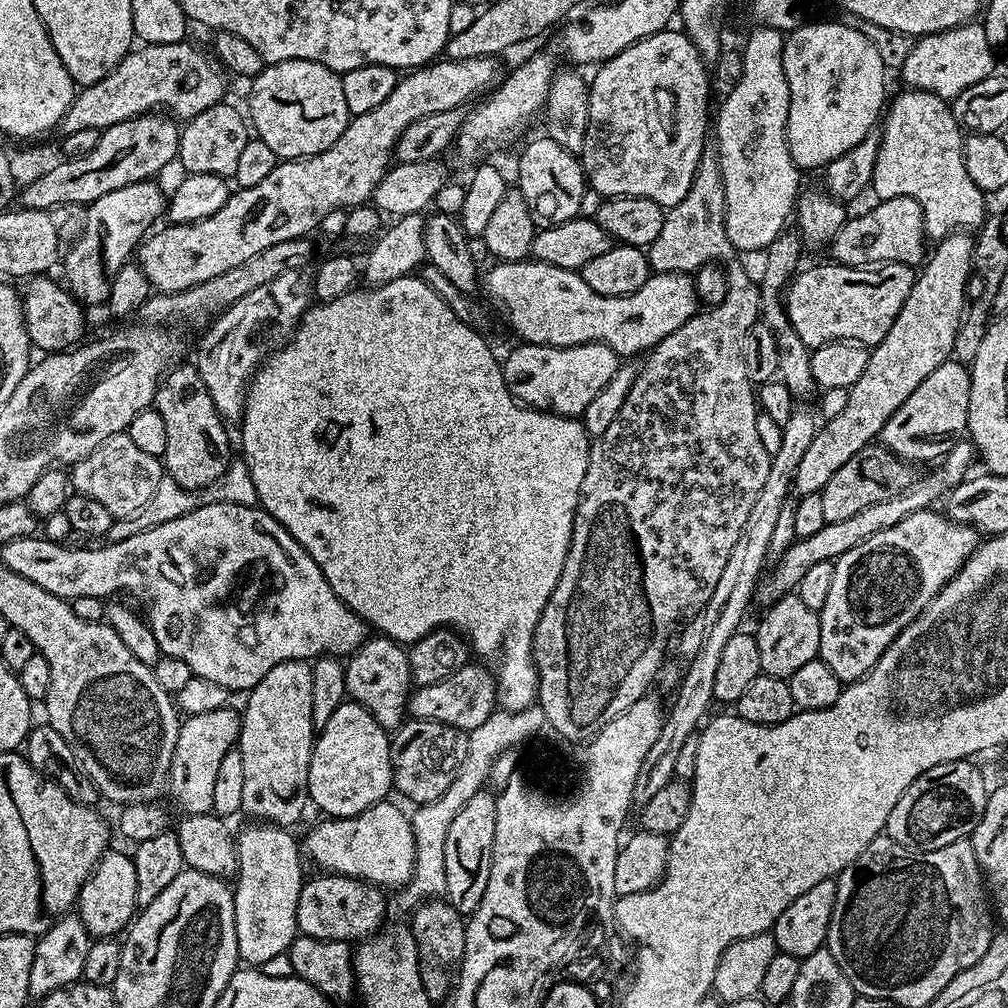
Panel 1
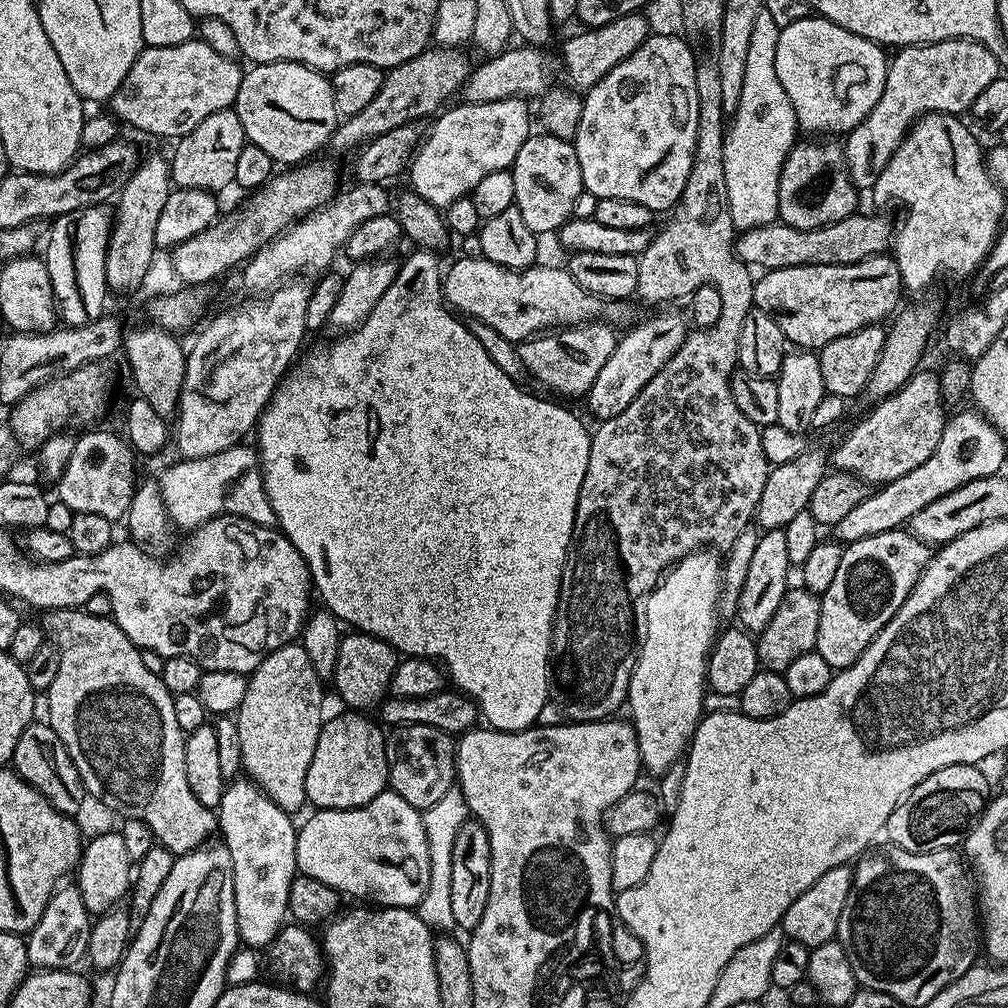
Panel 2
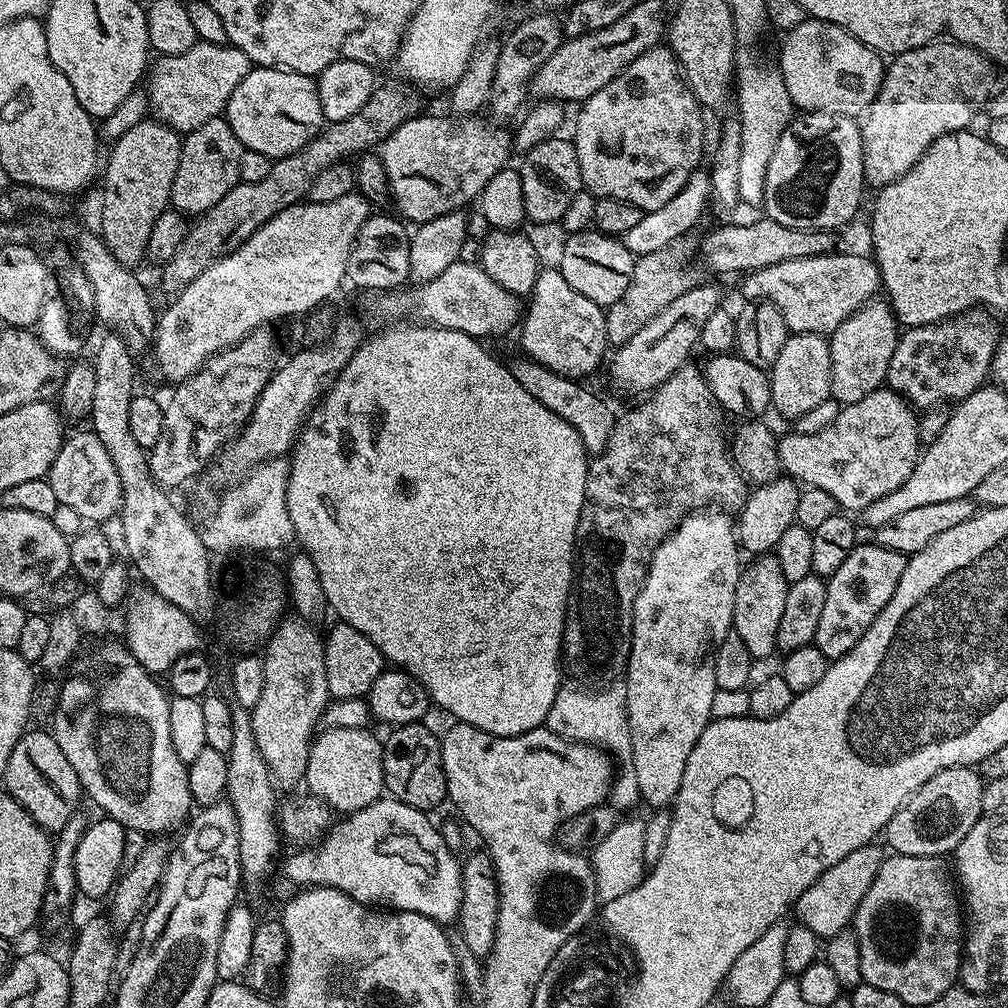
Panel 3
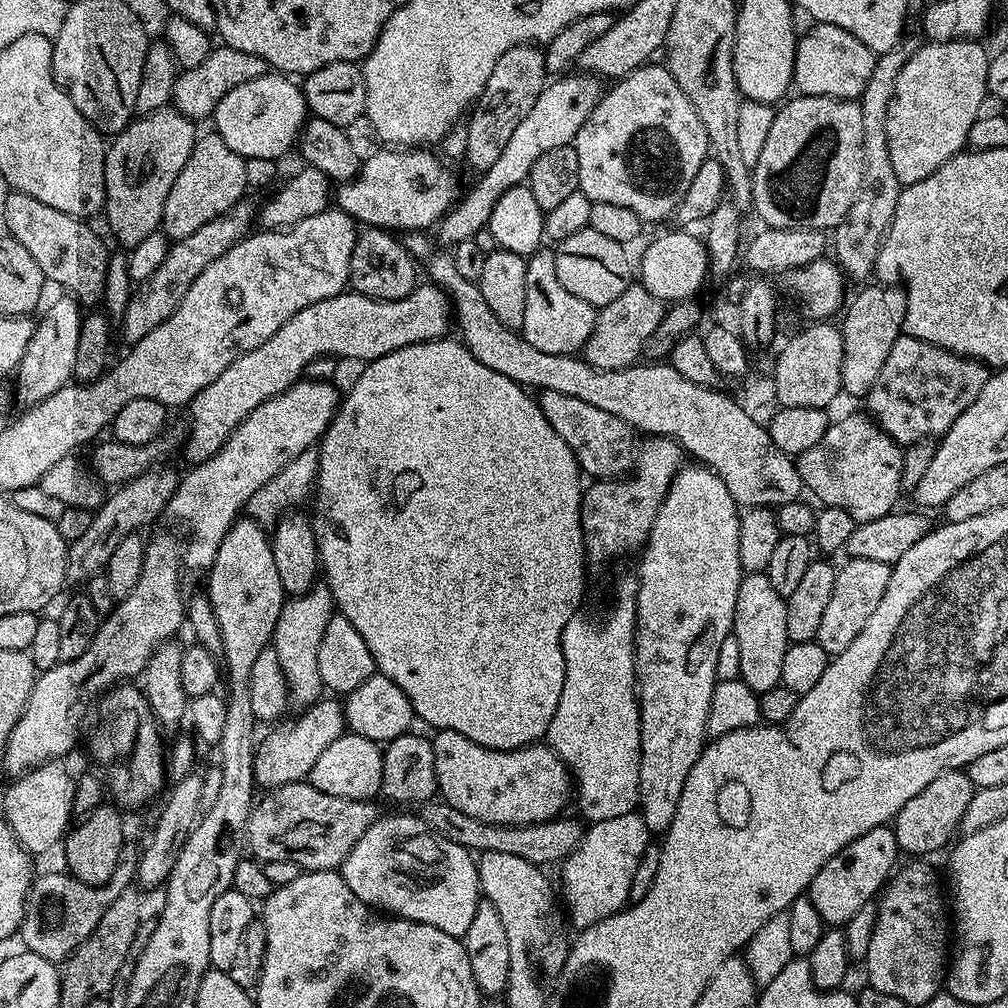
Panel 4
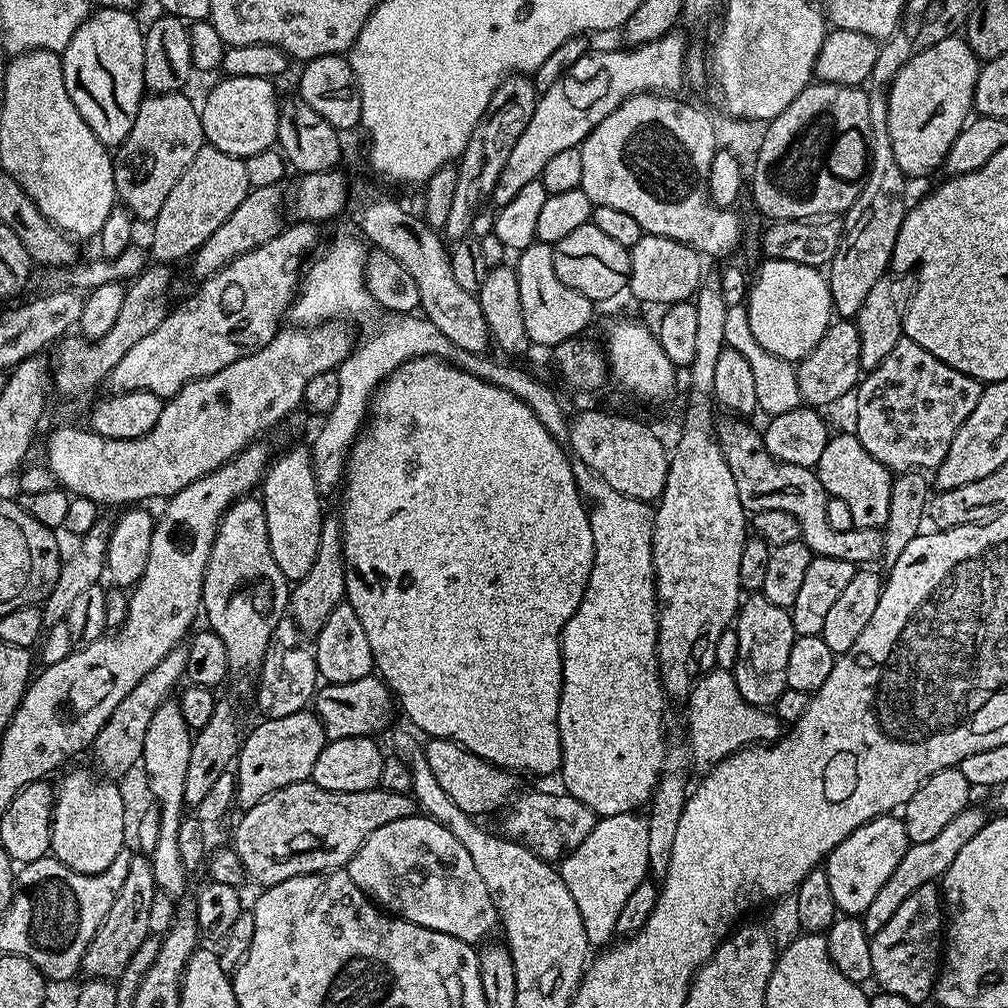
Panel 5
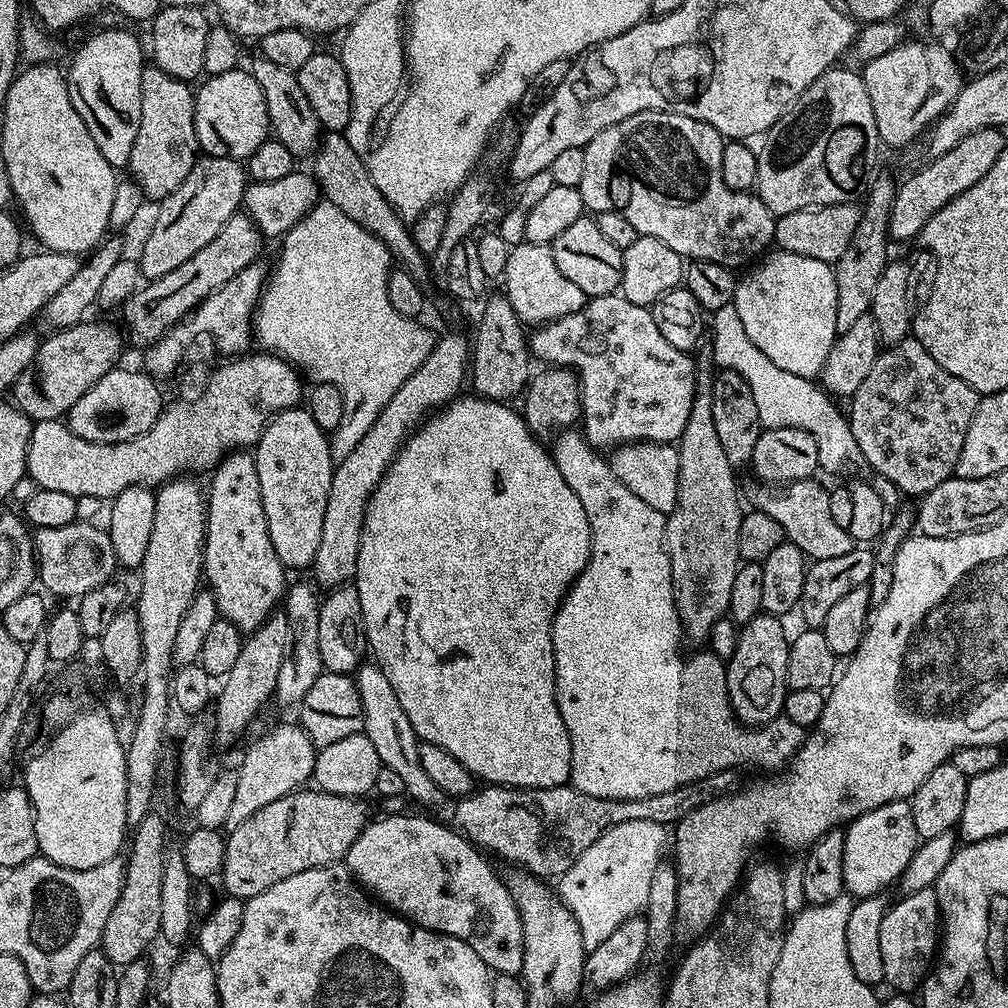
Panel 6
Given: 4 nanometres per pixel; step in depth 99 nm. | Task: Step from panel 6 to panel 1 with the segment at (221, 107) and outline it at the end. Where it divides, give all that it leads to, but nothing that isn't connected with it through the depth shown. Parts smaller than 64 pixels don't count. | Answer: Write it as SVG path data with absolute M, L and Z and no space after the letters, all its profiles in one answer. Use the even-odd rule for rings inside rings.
M287 60L265 66L251 81L252 93L246 107L255 135L281 161L303 160L334 146L350 119L340 78L341 73L309 60Z

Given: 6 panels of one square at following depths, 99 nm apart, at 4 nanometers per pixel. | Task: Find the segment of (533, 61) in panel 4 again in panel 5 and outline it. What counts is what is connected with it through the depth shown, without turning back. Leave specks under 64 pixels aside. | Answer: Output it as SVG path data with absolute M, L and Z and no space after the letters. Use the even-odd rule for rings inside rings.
M513 74L499 84L494 92L486 113L466 144L466 150L457 161L457 180L448 220L442 229L445 239L457 242L471 233L477 214L489 203L498 174L506 164L515 142L533 117L539 95L535 83L525 75Z

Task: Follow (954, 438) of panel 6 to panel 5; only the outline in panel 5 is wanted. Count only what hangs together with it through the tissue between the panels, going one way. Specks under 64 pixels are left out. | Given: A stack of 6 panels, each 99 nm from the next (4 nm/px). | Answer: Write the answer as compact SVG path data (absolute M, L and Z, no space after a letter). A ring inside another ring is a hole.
M901 338L855 389L855 436L893 474L935 470L946 458L954 434L978 406L985 385L937 362L918 342Z

